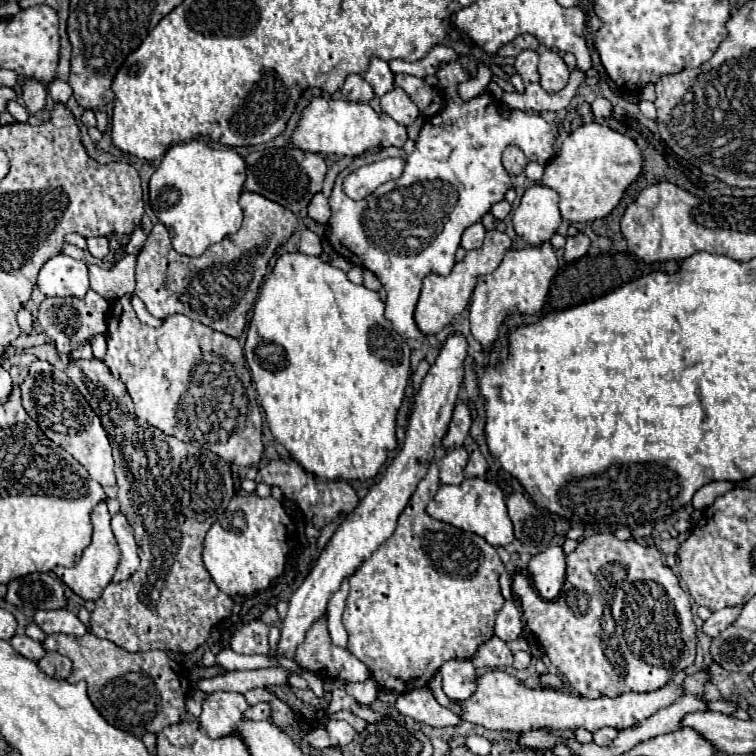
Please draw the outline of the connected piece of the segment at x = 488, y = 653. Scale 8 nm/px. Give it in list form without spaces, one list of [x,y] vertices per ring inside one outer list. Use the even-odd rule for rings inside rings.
[[[493,637],[489,643],[481,645],[481,651],[471,659],[475,667],[505,667],[513,663],[513,653],[509,651],[507,643]]]

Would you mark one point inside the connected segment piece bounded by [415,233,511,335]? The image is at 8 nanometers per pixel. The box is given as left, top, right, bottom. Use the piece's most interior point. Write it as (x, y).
(442, 298)

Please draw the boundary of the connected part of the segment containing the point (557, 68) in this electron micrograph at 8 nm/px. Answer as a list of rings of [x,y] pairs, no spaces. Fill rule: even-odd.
[[[547,49],[539,59],[539,75],[541,75],[541,79],[539,79],[541,87],[547,93],[555,93],[555,91],[561,91],[567,85],[569,69],[563,63],[559,53]]]

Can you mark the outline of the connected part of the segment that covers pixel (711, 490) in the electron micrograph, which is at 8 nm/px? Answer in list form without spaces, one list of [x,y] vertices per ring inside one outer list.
[[[713,481],[713,483],[707,483],[707,485],[701,487],[701,489],[697,491],[697,495],[693,497],[693,507],[703,511],[703,509],[709,507],[717,497],[725,495],[725,493],[731,491],[733,487],[735,487],[735,483],[731,483],[731,481]]]

